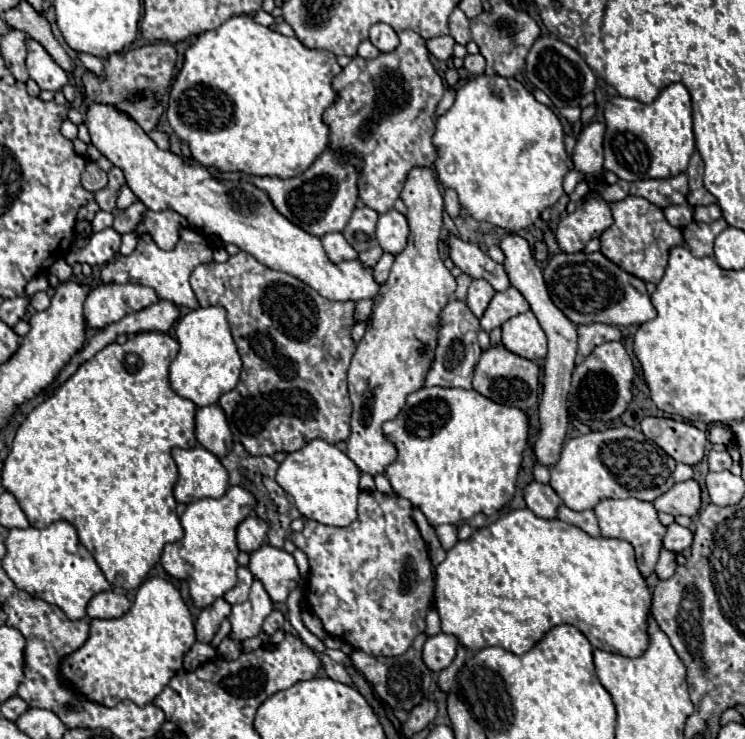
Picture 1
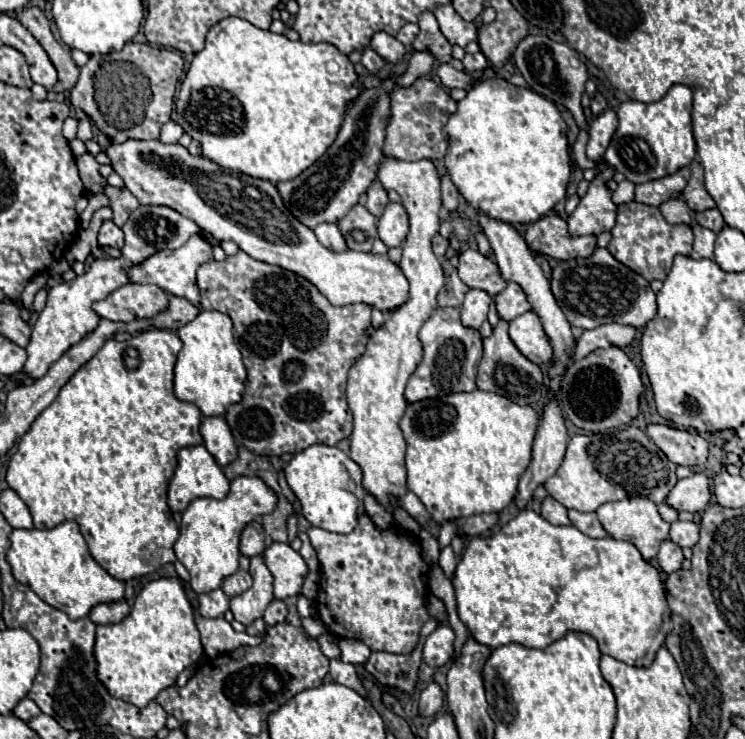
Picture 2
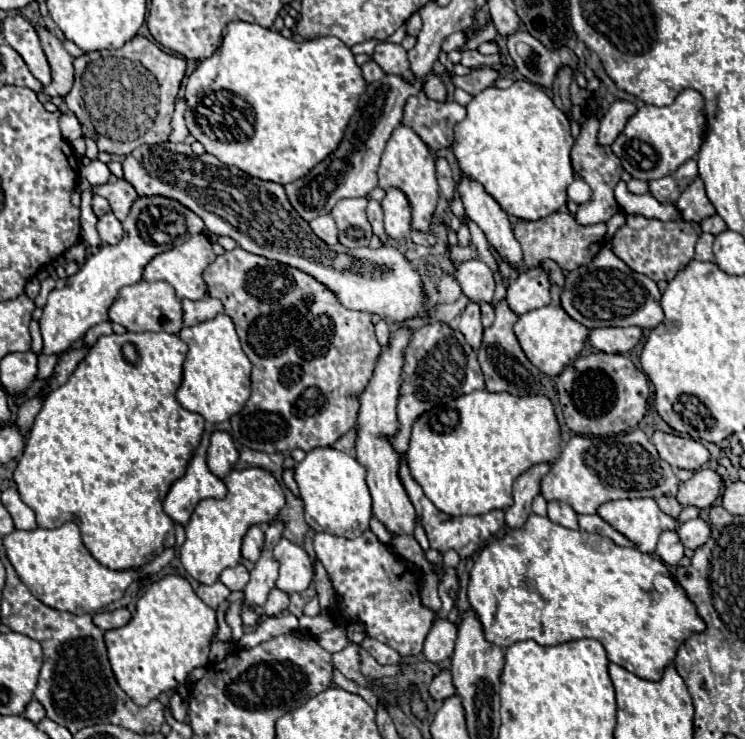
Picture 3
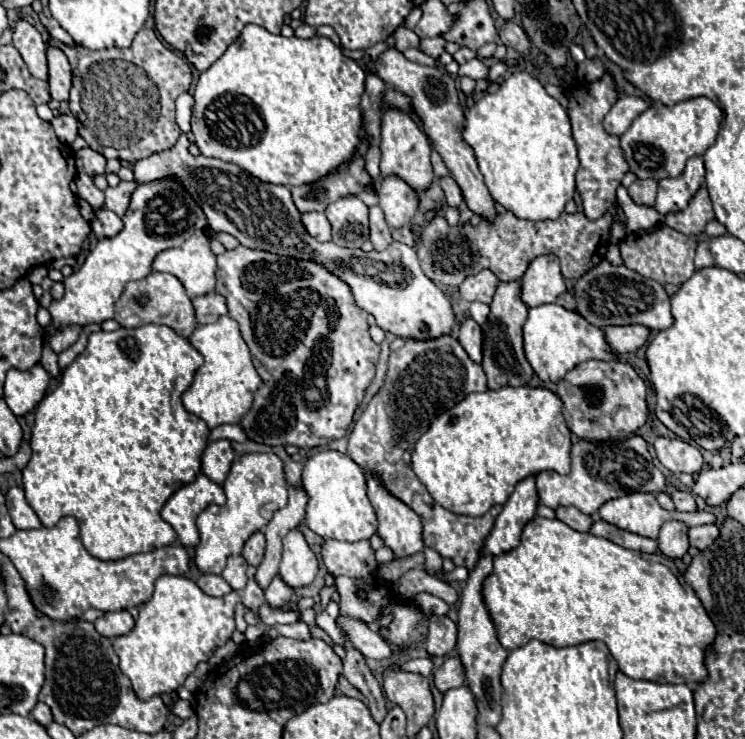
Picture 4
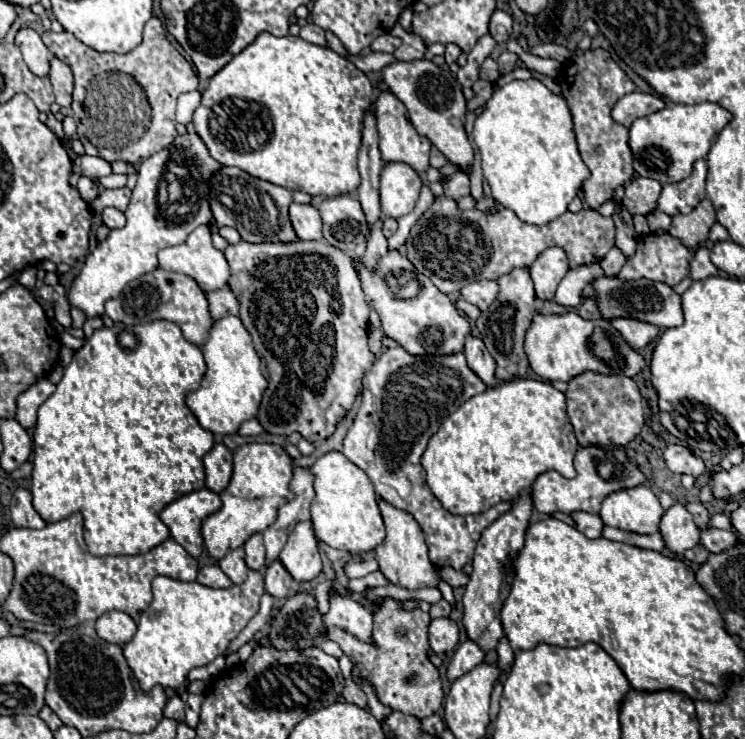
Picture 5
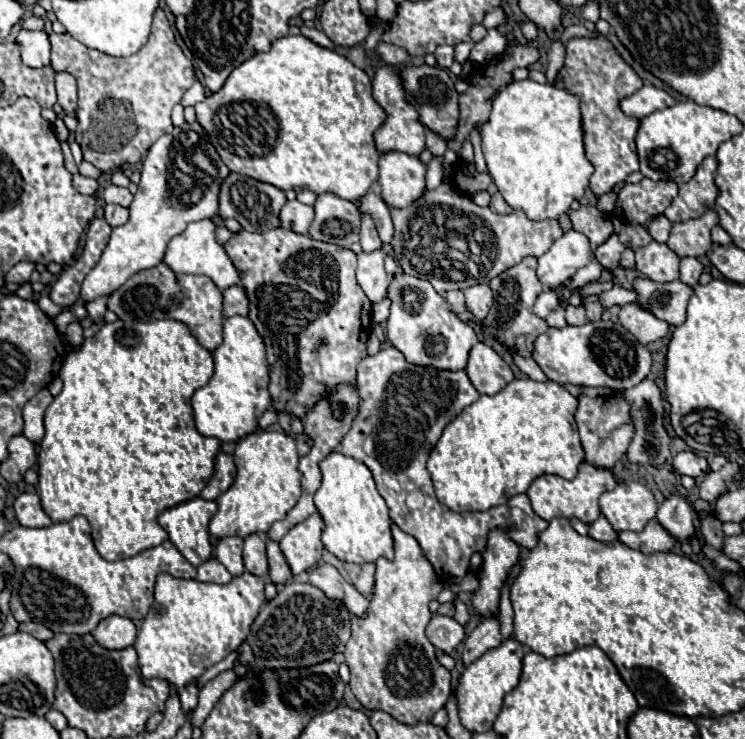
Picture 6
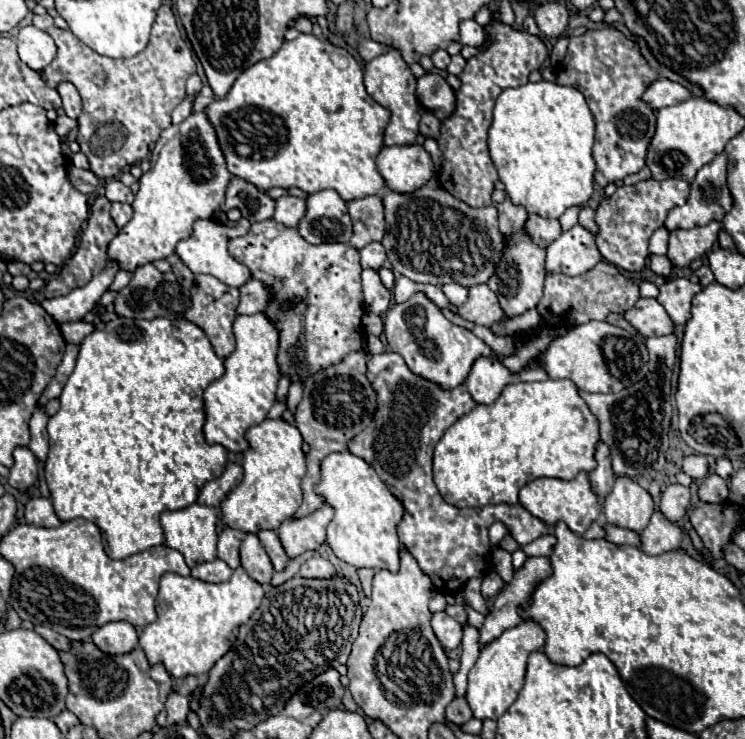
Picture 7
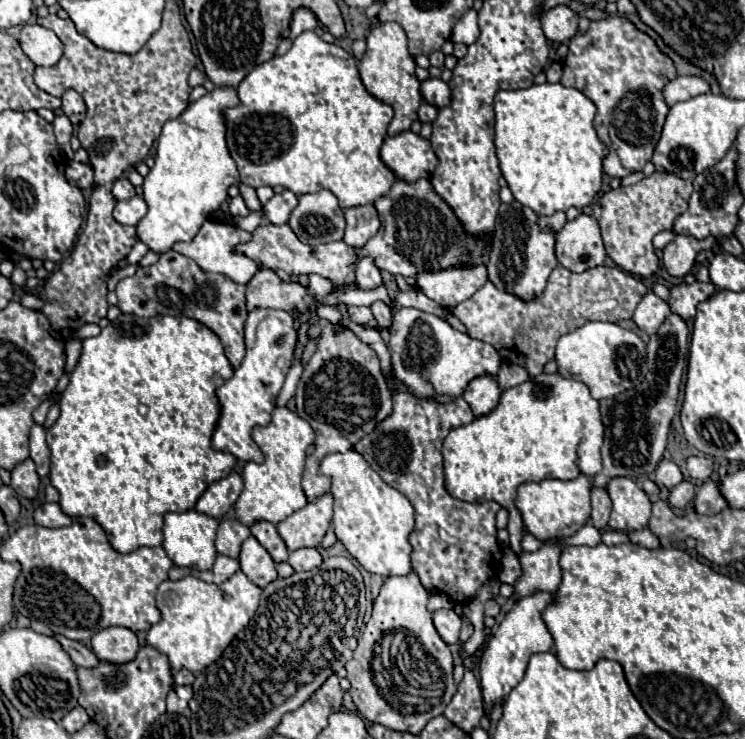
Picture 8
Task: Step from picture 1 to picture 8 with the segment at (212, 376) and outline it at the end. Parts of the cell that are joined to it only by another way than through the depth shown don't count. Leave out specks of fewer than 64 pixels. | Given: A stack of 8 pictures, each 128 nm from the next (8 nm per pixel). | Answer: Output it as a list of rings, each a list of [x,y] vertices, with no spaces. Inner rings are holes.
[[[256,308],[248,314],[246,326],[246,356],[234,376],[216,390],[220,400],[220,420],[212,436],[212,448],[220,452],[230,452],[244,462],[264,462],[264,454],[252,440],[252,430],[256,426],[266,426],[276,408],[276,398],[282,390],[284,378],[292,364],[292,354],[296,348],[296,326],[294,316],[284,310],[264,310]]]

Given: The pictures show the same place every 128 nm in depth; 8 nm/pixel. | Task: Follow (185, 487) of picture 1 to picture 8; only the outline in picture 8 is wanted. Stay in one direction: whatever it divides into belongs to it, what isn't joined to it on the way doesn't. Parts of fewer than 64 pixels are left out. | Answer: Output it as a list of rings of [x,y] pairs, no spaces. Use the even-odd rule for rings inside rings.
[[[196,510],[180,512],[180,514],[166,514],[164,516],[164,550],[168,558],[174,562],[174,566],[186,566],[186,568],[196,568],[196,570],[210,570],[214,560],[216,560],[216,548],[214,548],[214,538],[216,538],[216,528],[218,520],[200,514]]]

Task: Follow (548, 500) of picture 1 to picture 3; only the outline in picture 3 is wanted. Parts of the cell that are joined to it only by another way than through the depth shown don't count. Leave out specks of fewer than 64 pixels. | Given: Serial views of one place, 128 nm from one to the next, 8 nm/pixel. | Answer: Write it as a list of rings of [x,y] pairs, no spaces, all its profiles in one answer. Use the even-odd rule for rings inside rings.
[[[548,502],[548,518],[564,528],[578,530],[578,514],[566,502]]]

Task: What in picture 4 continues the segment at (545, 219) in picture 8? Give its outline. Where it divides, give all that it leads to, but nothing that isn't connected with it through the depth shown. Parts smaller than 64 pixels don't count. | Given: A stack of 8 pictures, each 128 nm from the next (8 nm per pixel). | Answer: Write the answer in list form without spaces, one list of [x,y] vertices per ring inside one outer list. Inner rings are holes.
[[[512,212],[496,214],[494,220],[484,220],[480,226],[472,226],[466,222],[464,226],[450,226],[444,216],[434,216],[430,220],[416,244],[416,252],[420,258],[420,268],[424,274],[442,286],[456,288],[464,278],[478,274],[480,270],[492,270],[502,282],[520,280],[530,262],[540,254],[554,254],[560,258],[562,276],[568,280],[578,280],[578,276],[586,274],[592,266],[600,264],[606,256],[610,244],[610,228],[614,224],[612,214],[606,214],[598,220],[588,220],[582,212],[576,214],[560,214],[556,220],[532,222],[520,220]]]

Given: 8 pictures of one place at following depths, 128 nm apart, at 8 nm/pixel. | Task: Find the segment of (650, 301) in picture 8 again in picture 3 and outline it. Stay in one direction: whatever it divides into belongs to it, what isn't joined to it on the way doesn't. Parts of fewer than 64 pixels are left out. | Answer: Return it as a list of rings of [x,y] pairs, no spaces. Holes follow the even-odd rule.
[[[636,326],[630,328],[594,328],[590,330],[588,344],[602,352],[626,354],[630,352],[642,338],[642,330]]]

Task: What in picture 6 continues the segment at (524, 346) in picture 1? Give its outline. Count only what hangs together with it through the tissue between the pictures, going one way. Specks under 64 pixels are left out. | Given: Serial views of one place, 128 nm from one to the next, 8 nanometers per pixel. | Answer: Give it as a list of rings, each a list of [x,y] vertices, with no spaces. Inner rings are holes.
[[[588,322],[584,326],[548,328],[546,334],[534,342],[534,360],[542,372],[560,384],[578,384],[592,388],[626,390],[642,382],[652,366],[652,356],[646,346],[614,322]]]

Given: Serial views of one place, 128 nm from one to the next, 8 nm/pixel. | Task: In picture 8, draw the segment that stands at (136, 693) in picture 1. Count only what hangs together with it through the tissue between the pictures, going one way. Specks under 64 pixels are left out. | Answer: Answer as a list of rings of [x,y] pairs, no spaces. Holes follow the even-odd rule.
[[[236,572],[222,584],[208,584],[196,576],[182,580],[164,580],[158,586],[156,606],[162,612],[162,622],[148,630],[148,644],[170,658],[170,666],[200,672],[222,656],[232,638],[244,630],[258,610],[260,588],[252,584],[244,572]]]

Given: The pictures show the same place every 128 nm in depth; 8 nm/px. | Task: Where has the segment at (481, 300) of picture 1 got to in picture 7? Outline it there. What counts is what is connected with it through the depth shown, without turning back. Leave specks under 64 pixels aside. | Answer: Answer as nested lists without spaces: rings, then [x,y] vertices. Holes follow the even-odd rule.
[[[478,358],[466,378],[466,388],[476,404],[492,404],[506,384],[546,380],[548,374],[542,366],[528,368],[520,374],[510,374],[496,358]]]

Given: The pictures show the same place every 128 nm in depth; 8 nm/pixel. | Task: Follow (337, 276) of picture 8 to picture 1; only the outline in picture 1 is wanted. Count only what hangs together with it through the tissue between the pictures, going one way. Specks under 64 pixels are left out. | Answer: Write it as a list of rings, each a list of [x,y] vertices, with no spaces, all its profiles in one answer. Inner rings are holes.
[[[242,250],[236,256],[230,256],[224,264],[208,262],[196,266],[190,284],[202,308],[218,304],[226,310],[226,318],[244,364],[236,386],[244,400],[218,402],[226,412],[234,442],[242,442],[252,456],[274,456],[276,452],[296,452],[316,438],[326,440],[328,444],[338,444],[350,436],[352,402],[346,390],[346,372],[356,352],[356,342],[352,340],[352,328],[356,324],[354,302],[330,302],[302,280],[286,272],[272,270]],[[278,392],[286,392],[292,400],[266,400]]]

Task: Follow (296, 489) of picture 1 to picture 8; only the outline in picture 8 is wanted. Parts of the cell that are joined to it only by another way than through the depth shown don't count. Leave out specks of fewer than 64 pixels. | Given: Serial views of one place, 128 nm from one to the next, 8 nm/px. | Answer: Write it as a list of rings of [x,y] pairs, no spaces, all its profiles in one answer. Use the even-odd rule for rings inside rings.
[[[354,450],[344,454],[328,454],[320,464],[320,472],[332,478],[332,526],[352,558],[356,558],[370,574],[380,574],[382,578],[408,576],[412,572],[412,544],[408,542],[408,534],[412,534],[416,520],[414,506],[408,498],[388,486],[380,474],[368,466],[364,456]]]

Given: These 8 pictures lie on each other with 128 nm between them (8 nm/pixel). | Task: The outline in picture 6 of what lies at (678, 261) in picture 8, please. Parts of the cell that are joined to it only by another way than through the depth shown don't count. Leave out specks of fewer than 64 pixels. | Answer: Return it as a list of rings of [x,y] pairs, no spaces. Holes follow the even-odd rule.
[[[706,210],[706,214],[696,218],[696,220],[686,220],[686,222],[674,224],[666,244],[680,258],[684,258],[684,256],[700,258],[700,256],[704,256],[712,248],[710,230],[716,224],[718,224],[716,212],[714,210]]]

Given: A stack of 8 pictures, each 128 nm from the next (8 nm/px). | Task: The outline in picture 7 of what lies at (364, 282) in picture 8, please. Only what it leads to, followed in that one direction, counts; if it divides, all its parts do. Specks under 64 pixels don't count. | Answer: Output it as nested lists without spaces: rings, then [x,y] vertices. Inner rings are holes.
[[[372,242],[360,250],[360,264],[364,270],[380,270],[386,262],[386,254],[380,242]]]

